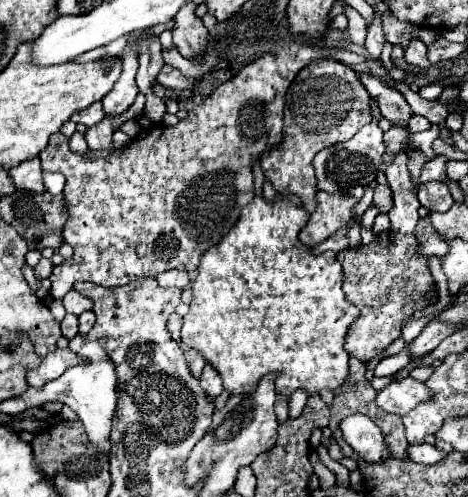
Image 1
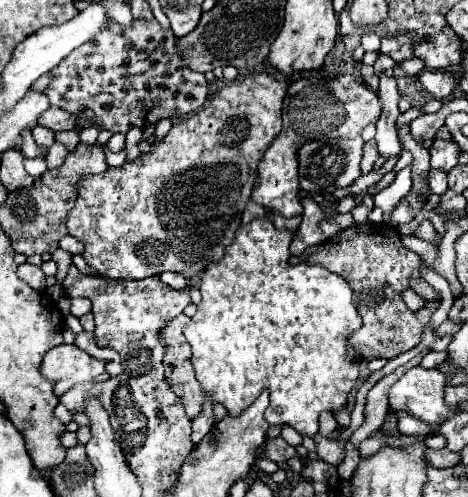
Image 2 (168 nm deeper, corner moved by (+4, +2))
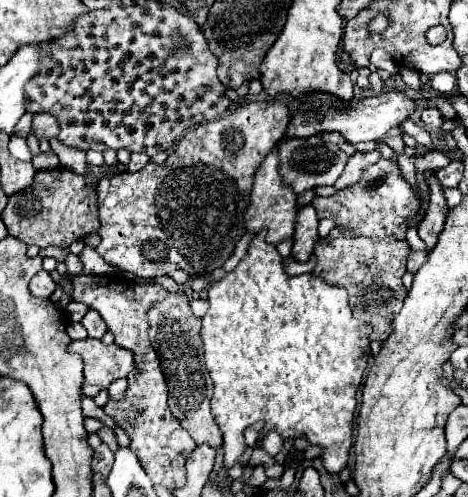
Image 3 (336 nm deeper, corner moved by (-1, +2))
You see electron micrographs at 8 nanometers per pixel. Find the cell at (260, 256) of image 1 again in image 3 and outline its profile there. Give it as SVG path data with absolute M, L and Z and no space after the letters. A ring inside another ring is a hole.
M263 230L253 238L249 252L239 262L239 266L207 290L209 310L203 316L201 338L205 350L205 366L215 384L211 412L223 432L225 466L233 480L241 478L247 466L263 466L267 478L279 480L283 476L283 466L277 464L275 458L271 458L261 448L263 436L269 430L275 430L283 440L307 438L311 444L321 446L321 460L325 470L331 474L341 472L347 466L349 448L353 442L351 432L357 406L355 394L372 357L369 340L371 326L353 318L345 288L329 286L327 282L311 274L287 276L281 260L283 258L275 250L275 246L265 242ZM255 422L265 422L265 426L261 430L259 442L255 444L249 464L241 464L239 456L245 452L243 432Z

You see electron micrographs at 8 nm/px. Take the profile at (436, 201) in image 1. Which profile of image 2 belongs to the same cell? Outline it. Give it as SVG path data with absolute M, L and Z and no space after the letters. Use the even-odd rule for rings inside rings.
M430 170L430 174L428 174L428 186L430 186L432 194L442 194L448 188L448 184L446 184L446 172Z

